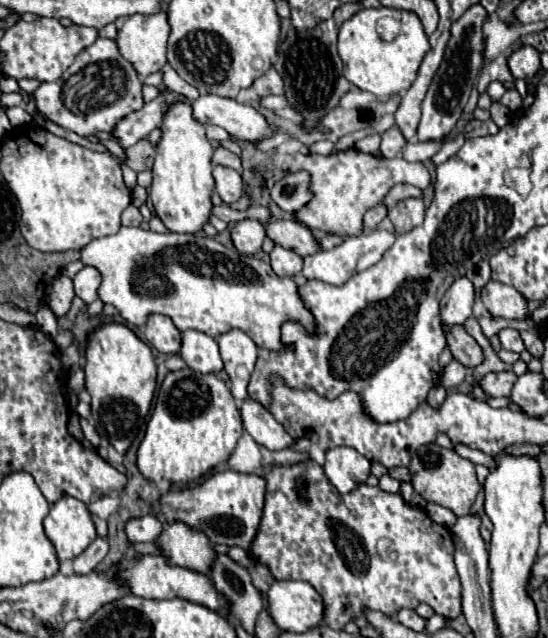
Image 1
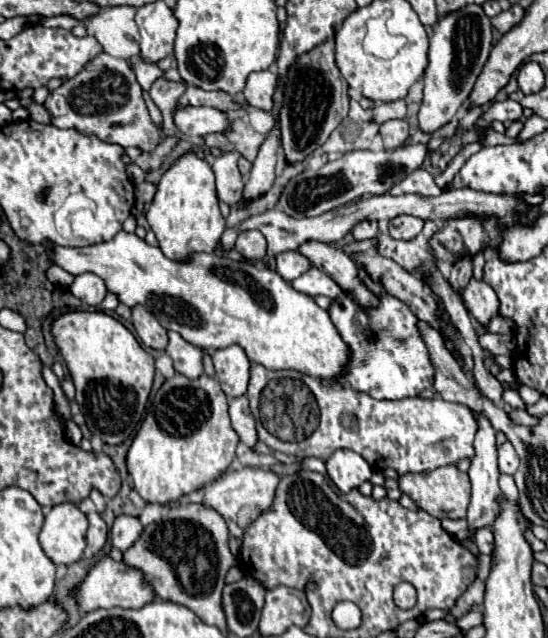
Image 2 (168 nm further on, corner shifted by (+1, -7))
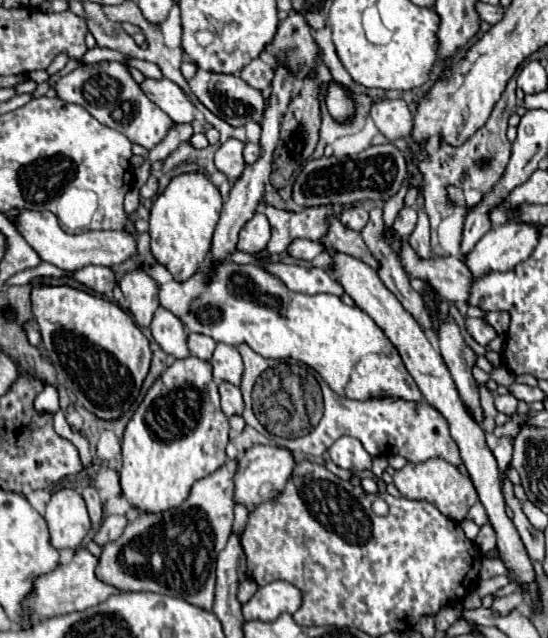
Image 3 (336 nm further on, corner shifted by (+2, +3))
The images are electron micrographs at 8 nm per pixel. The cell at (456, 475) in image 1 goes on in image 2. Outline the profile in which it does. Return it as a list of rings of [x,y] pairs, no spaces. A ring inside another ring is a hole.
[[[441,466],[433,472],[423,474],[405,474],[399,478],[399,490],[407,494],[421,510],[429,512],[431,516],[443,520],[443,518],[465,518],[469,496],[471,496],[471,482],[465,472],[459,472],[457,466]]]

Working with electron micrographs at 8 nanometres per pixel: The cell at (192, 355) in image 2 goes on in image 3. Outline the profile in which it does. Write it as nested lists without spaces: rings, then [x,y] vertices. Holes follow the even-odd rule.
[[[158,308],[154,314],[154,320],[150,324],[150,330],[152,330],[154,340],[160,344],[160,348],[166,354],[170,354],[178,360],[190,356],[188,334],[186,334],[182,322],[170,310]]]

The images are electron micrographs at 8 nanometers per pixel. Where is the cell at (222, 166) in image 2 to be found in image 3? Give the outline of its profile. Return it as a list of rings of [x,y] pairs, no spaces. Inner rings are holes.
[[[230,138],[216,150],[214,164],[228,180],[236,180],[246,166],[244,158],[242,158],[242,148],[244,148],[244,144],[240,140]]]

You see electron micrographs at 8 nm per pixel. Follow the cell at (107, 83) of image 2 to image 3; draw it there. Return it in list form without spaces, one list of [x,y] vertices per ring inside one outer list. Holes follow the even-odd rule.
[[[98,62],[98,64],[78,66],[70,74],[62,76],[56,82],[54,90],[60,100],[82,106],[100,124],[122,132],[130,142],[136,142],[148,150],[152,150],[174,124],[170,116],[162,112],[162,108],[158,108],[152,100],[148,100],[148,96],[130,76],[128,66],[120,62]]]

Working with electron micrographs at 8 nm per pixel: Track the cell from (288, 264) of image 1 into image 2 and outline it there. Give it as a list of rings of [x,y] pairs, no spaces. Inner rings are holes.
[[[283,252],[277,256],[277,272],[283,276],[283,280],[295,280],[303,272],[311,268],[311,262],[301,252]]]

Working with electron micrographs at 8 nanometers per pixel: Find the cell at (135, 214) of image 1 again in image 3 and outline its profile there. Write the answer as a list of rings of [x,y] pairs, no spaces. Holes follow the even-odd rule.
[[[134,188],[134,190],[130,190],[130,192],[126,194],[126,198],[124,198],[124,210],[126,210],[126,214],[130,216],[130,214],[136,212],[138,206],[140,206],[140,192],[138,192],[138,188]]]

